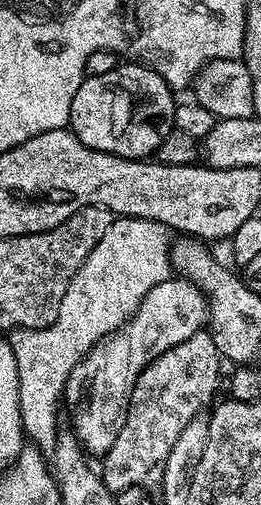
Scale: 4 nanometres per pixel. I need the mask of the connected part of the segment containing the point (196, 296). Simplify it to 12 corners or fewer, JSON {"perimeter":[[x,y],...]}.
{"perimeter":[[158,282],[81,363],[87,399],[74,434],[113,448],[147,365],[200,333],[207,299]]}

